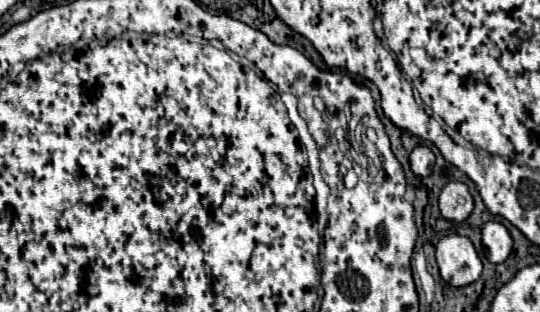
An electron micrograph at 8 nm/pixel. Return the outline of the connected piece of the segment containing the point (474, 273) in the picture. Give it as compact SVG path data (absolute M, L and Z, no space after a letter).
M444 235L436 245L436 261L442 279L454 287L464 287L482 273L482 261L464 235Z

